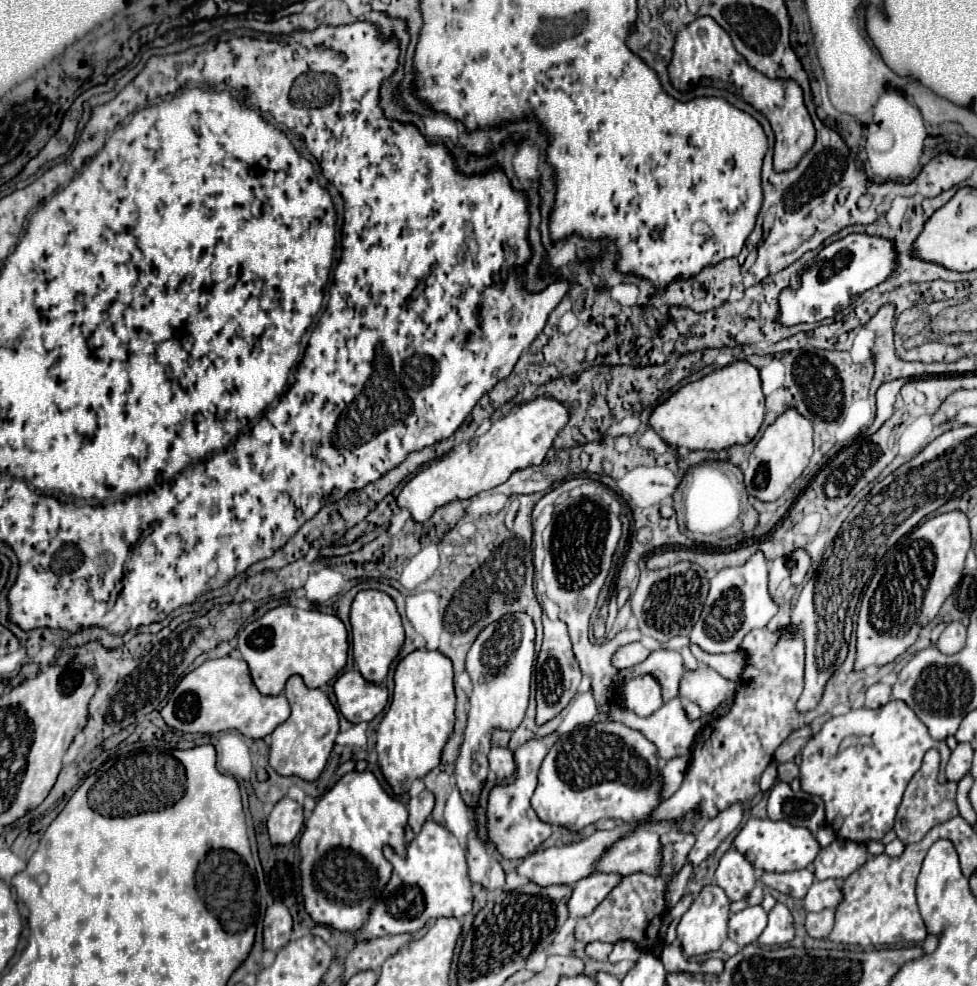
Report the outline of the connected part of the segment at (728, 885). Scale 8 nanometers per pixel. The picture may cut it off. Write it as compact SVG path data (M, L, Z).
M729 849L719 861L715 881L731 901L741 901L751 893L757 877L753 873L753 865L737 849Z

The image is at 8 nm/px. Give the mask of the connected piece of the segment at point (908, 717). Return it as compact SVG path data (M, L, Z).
M899 699L889 701L881 709L851 709L845 715L831 717L819 733L815 733L809 743L803 747L803 765L801 765L801 779L805 793L819 795L825 803L825 821L835 831L839 839L855 841L855 843L869 843L869 841L881 841L885 833L893 829L893 821L897 815L897 809L901 805L901 797L905 791L905 785L911 781L911 777L921 767L923 755L929 749L937 749L941 753L941 771L939 781L945 783L945 765L951 755L951 749L945 741L933 741L927 727L919 721L919 717L913 713L909 705L905 705Z

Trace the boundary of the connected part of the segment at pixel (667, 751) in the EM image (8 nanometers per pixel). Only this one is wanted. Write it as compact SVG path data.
M677 697L677 699L669 701L669 703L665 703L665 705L663 705L657 713L653 713L651 717L637 717L635 713L629 713L627 709L613 705L613 707L609 709L609 713L607 713L607 719L609 719L609 721L619 721L619 723L623 723L623 725L627 725L627 727L639 731L639 733L643 733L643 735L657 747L659 757L665 759L665 761L669 761L669 759L673 759L673 757L689 755L689 753L691 753L699 731L709 723L711 717L701 717L701 719L697 719L697 721L689 721L687 715L685 715L685 711L683 711L683 707L681 707L679 697Z

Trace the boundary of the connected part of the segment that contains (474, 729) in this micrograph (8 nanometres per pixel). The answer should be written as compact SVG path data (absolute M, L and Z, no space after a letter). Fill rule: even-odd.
M525 613L505 615L501 621L485 627L467 655L467 673L473 681L473 695L469 701L469 721L465 729L465 743L455 767L455 781L465 805L475 807L489 771L488 755L493 729L515 731L527 711L529 683L535 661L535 625ZM489 653L489 673L485 673L485 657Z

